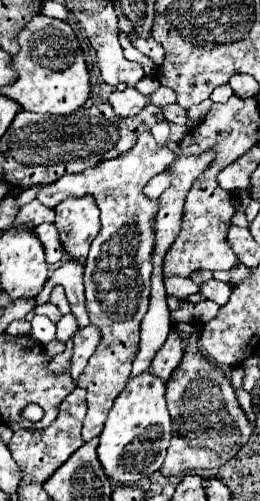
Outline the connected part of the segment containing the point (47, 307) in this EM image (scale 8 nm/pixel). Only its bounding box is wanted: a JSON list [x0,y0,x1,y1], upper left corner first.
[34,303,62,323]

